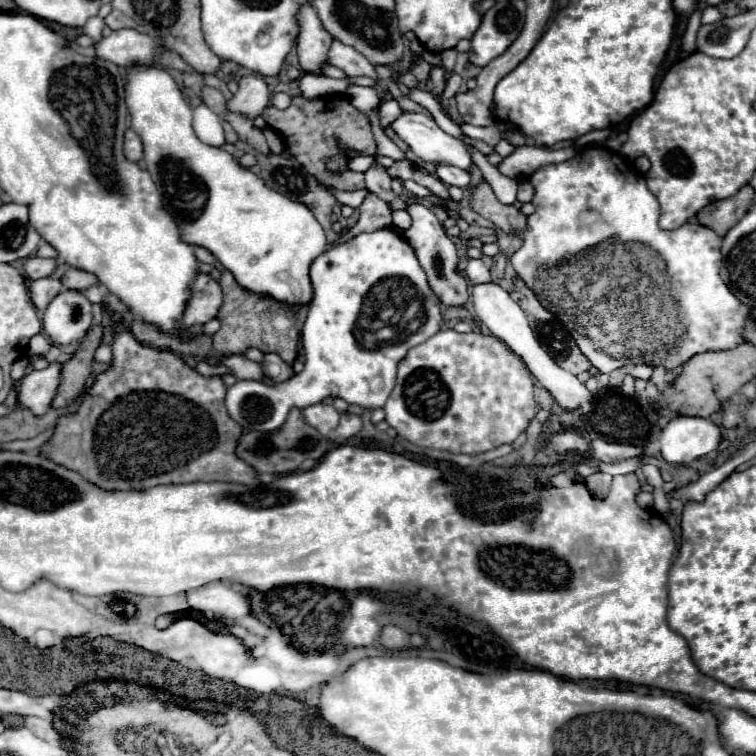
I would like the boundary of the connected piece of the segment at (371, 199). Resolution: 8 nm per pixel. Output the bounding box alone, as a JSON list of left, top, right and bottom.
[336,192,392,244]

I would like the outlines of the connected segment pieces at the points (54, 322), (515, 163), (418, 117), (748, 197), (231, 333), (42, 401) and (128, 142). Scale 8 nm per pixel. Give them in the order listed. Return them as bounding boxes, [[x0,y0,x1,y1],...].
[[44,290,92,344],[498,146,576,180],[390,112,474,170],[696,186,754,236],[212,270,308,364],[18,362,60,416],[124,130,142,162]]

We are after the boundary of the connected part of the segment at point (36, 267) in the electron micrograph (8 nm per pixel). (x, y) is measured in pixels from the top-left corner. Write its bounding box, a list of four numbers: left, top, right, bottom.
[26,256,58,280]

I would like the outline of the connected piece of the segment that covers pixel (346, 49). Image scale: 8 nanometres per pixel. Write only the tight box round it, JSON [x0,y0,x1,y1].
[328,40,376,78]

